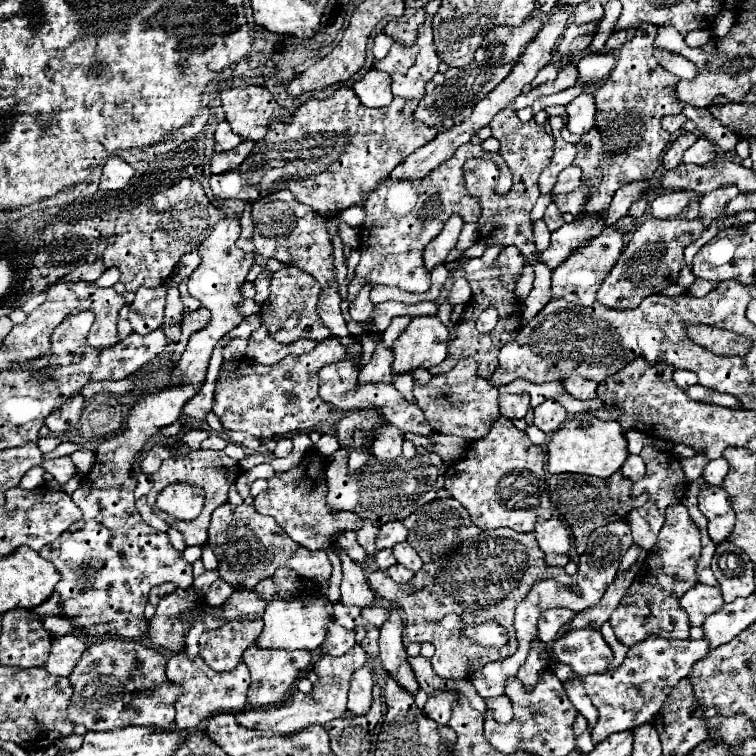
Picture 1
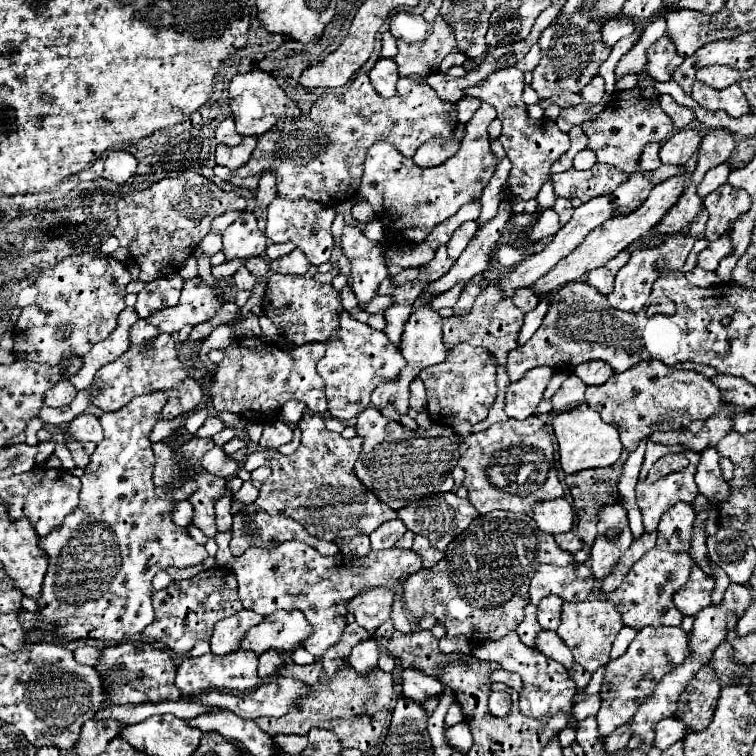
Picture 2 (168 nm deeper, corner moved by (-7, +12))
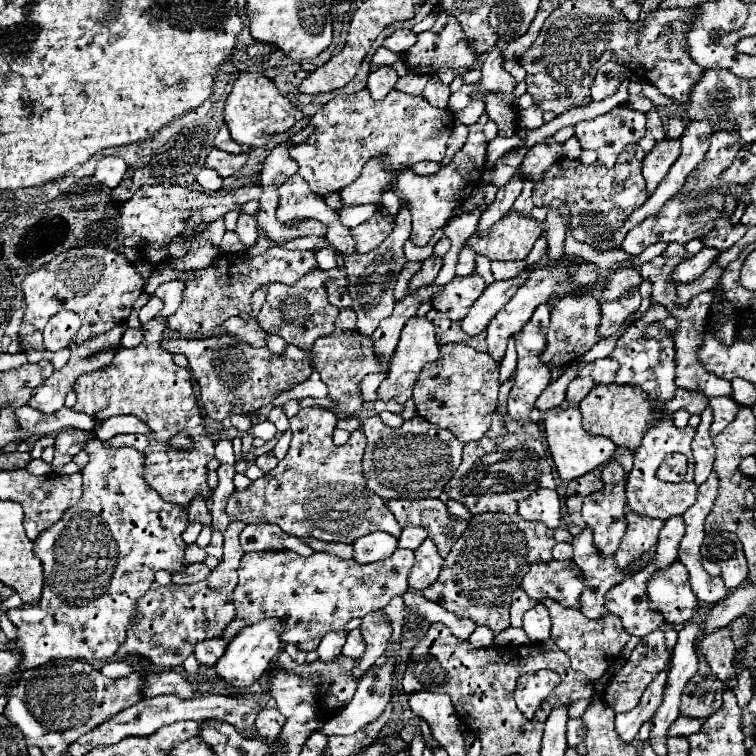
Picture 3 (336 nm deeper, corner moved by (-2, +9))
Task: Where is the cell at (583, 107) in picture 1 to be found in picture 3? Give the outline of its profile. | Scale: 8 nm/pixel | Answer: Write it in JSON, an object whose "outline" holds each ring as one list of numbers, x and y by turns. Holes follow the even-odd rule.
{"outline":[[612,61,602,65,592,83,592,101,602,101,602,99,614,95,618,91,620,83,624,79,632,79,632,77,634,77,634,73,626,65,612,63]]}

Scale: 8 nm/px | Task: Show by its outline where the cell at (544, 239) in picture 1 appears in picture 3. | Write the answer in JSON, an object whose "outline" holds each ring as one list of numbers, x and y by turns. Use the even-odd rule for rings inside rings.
{"outline":[[510,213,494,223,488,233,474,233,466,245,490,261,510,261,524,259,540,235,542,229,532,217]]}

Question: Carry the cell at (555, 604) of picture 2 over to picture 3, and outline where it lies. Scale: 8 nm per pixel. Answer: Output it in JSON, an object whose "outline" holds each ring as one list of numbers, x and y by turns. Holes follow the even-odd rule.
{"outline":[[536,605,530,611,524,613,524,623,522,623,524,633,532,643,542,643,550,639,550,615,544,605]]}

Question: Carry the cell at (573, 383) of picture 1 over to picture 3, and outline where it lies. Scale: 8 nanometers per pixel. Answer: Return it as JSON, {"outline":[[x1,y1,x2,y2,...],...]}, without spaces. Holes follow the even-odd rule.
{"outline":[[606,357,606,359,596,359,592,363,586,363,584,369,578,373,580,377,590,377,596,383,614,383,618,371,618,363,614,363,614,359]]}

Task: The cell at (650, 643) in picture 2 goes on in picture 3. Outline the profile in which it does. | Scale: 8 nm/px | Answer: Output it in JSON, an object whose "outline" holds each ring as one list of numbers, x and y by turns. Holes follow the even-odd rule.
{"outline":[[652,631,650,635,642,637,638,647,632,651,630,659,626,661,626,665,622,667,622,671,618,675,614,675,602,695,602,699,616,711,616,713,624,713,624,711,630,711,638,705,638,699,642,697,644,689,652,683,652,679,662,671,666,669,666,665,670,663,670,651,666,649,666,643,664,643,664,631]]}

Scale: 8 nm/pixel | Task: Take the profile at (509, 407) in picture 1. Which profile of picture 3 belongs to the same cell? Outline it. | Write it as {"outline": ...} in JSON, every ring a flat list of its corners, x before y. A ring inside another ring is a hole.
{"outline":[[542,305,542,307,538,307,538,311,534,311,530,323,526,323,526,327,522,331,518,331,518,335,514,335,516,351,518,351,518,365,514,371,514,385,508,395,508,415,512,419,528,417,528,413,534,407,534,401,550,383,550,367,546,367,538,359,538,355,542,355,542,351,546,349,546,333,542,327,548,327,548,321,550,321,550,309,548,309,548,305]]}

